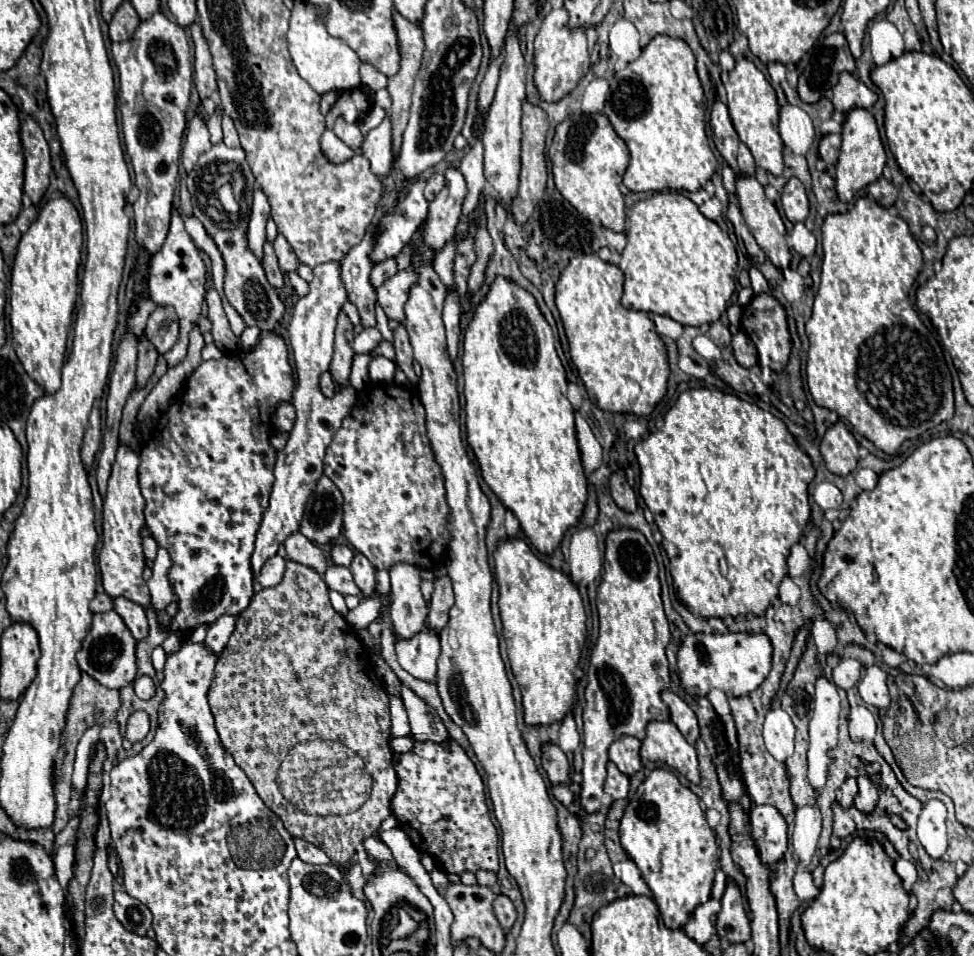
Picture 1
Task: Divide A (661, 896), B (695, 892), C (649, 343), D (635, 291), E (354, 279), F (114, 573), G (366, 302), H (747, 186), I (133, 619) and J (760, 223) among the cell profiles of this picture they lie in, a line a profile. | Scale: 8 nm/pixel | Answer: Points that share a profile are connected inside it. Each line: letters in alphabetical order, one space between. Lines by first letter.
A B
C
D
E G
F
H J
I

